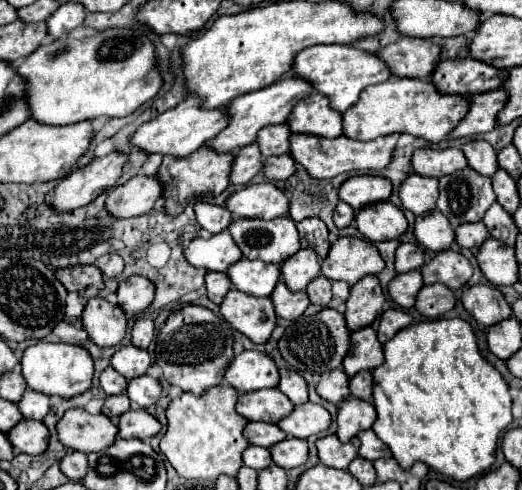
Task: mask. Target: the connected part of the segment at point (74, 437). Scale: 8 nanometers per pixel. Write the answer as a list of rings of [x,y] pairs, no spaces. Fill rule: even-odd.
[[[71,408],[57,424],[59,440],[65,448],[79,452],[99,452],[117,438],[117,424],[105,414],[89,414],[83,408]]]

